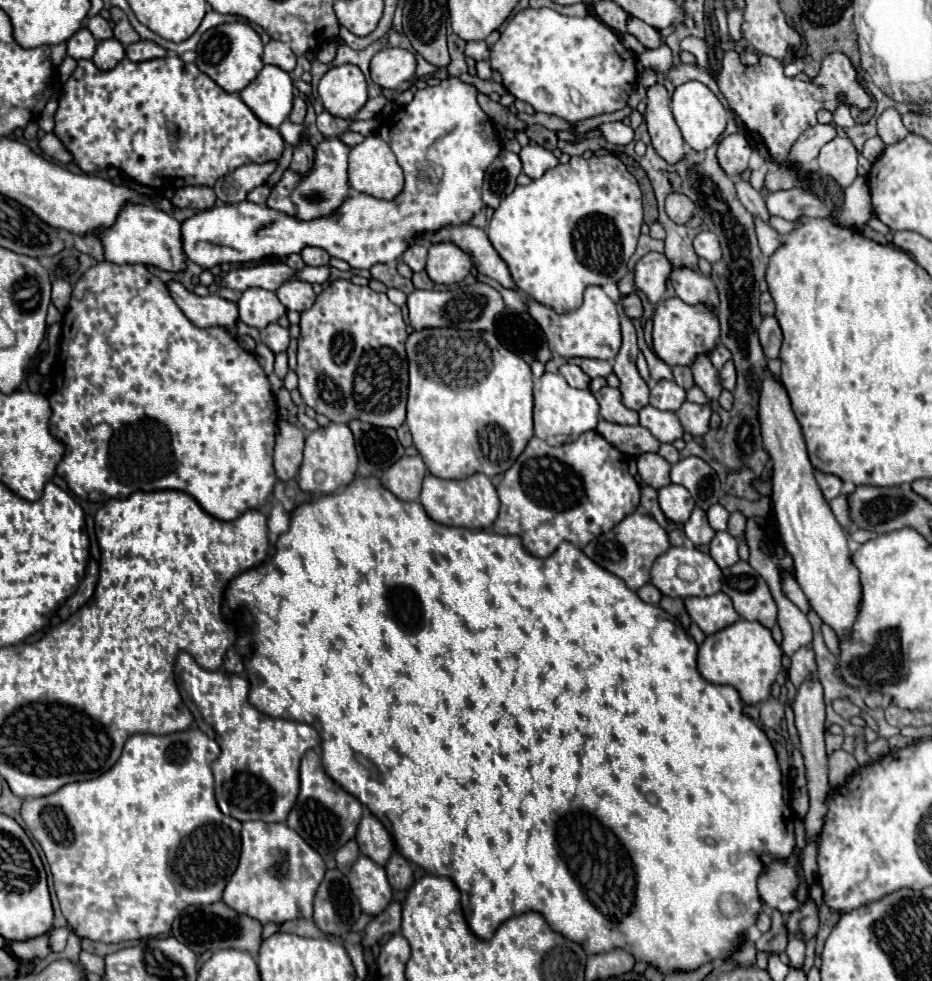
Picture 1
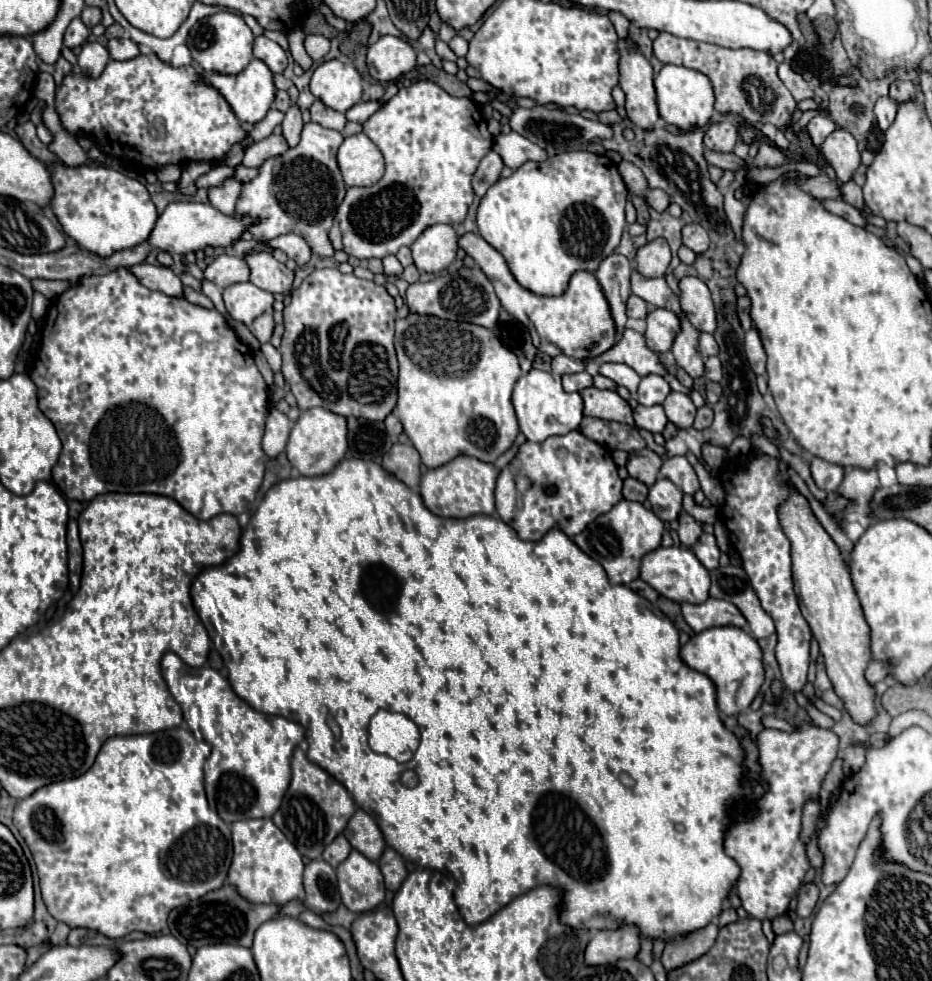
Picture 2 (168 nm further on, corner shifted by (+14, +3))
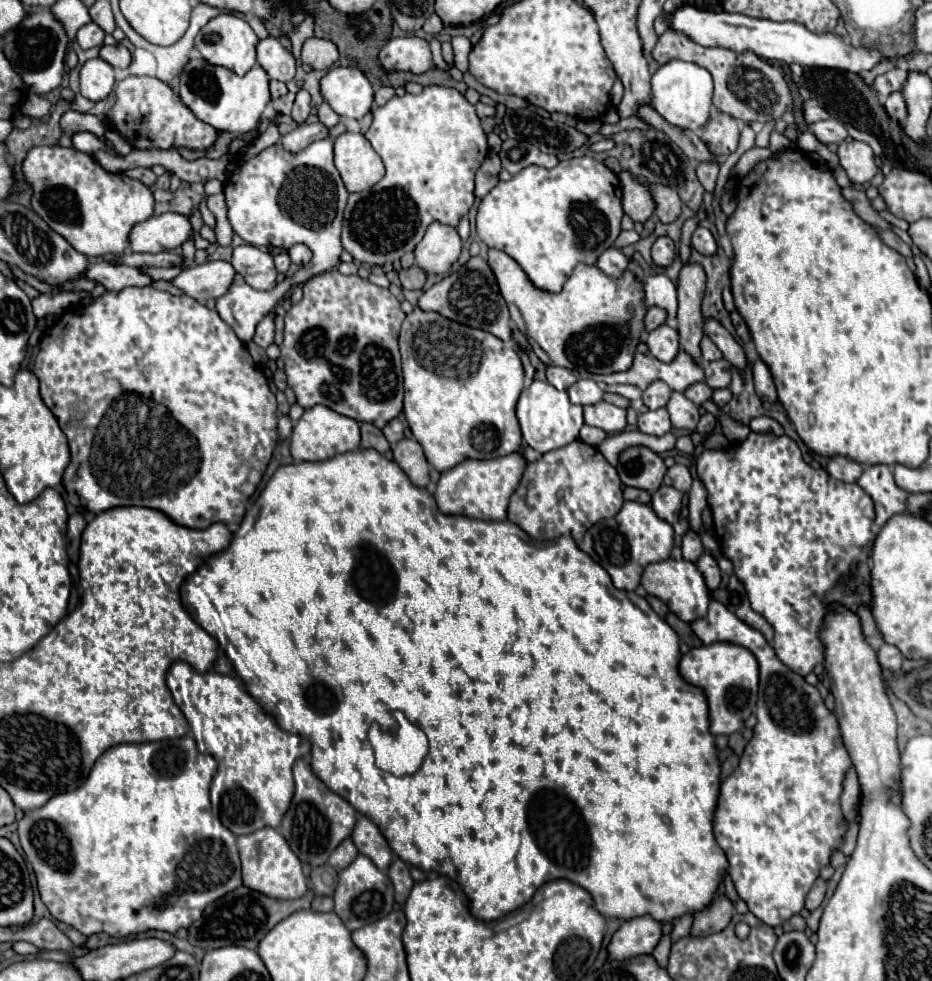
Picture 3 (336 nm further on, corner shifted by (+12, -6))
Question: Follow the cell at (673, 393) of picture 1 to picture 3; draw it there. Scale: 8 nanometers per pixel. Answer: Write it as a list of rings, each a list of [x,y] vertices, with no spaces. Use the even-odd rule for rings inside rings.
[[[656,380],[652,382],[646,390],[644,390],[644,404],[650,408],[650,410],[656,410],[656,408],[662,408],[668,404],[668,398],[670,398],[672,390],[666,382],[662,380]]]

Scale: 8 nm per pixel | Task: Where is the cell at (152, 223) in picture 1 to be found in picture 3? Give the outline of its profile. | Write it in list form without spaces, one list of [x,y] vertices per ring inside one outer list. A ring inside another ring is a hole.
[[[34,146],[28,150],[24,162],[22,162],[22,174],[24,180],[32,188],[30,206],[32,210],[60,236],[68,240],[68,244],[78,250],[84,256],[104,256],[104,254],[122,254],[128,246],[128,232],[132,224],[144,222],[152,216],[154,210],[154,196],[152,190],[142,184],[140,180],[128,178],[124,172],[114,174],[104,170],[90,154],[84,154],[76,148],[64,148],[64,146]]]

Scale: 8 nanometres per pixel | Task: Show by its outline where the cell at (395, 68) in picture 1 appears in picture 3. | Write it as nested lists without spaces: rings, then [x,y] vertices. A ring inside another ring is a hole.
[[[418,36],[392,38],[382,48],[380,62],[386,70],[408,70],[412,74],[424,74],[434,66],[428,42]]]

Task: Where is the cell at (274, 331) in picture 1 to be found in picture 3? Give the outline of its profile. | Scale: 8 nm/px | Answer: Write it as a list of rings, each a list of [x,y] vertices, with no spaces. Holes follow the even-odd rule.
[[[264,316],[260,320],[260,324],[256,326],[254,342],[262,348],[268,348],[274,342],[274,320],[272,320],[272,316]]]

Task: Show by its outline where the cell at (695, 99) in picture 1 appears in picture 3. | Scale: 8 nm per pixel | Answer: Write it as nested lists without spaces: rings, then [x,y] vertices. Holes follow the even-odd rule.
[[[670,60],[662,64],[652,76],[652,106],[666,122],[678,128],[690,128],[690,130],[702,128],[710,118],[710,106],[712,106],[710,72],[694,62],[684,60]]]

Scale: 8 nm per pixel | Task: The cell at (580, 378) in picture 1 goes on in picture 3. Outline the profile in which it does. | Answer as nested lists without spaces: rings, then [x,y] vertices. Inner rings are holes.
[[[578,380],[574,386],[568,388],[568,396],[572,404],[588,406],[602,400],[602,388],[594,380]]]

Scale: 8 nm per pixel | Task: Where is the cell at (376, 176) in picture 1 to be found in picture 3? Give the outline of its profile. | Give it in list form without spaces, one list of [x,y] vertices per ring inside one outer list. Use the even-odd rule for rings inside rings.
[[[344,132],[334,138],[334,166],[348,192],[372,188],[384,176],[384,162],[364,134]]]

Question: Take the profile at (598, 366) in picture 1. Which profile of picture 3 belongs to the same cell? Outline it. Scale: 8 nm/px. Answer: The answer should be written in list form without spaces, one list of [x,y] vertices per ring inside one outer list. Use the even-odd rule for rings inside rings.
[[[548,366],[546,368],[546,378],[558,390],[568,390],[578,380],[568,368],[562,368],[562,366]]]

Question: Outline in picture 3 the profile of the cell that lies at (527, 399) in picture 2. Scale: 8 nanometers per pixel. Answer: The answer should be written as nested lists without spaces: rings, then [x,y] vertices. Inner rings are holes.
[[[534,380],[528,388],[522,390],[516,406],[516,416],[522,428],[524,442],[542,454],[570,444],[572,440],[578,438],[578,432],[584,426],[582,406],[570,404],[566,392],[560,392],[552,384],[540,380]]]

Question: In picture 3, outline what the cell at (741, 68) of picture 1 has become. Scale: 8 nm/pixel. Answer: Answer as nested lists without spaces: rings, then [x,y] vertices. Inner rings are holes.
[[[668,28],[658,44],[652,50],[652,58],[658,64],[666,64],[672,58],[678,60],[686,60],[686,62],[694,62],[702,68],[706,68],[712,78],[714,78],[714,106],[720,112],[726,112],[738,120],[744,122],[768,122],[774,118],[780,118],[786,110],[792,110],[792,98],[790,98],[790,90],[788,84],[784,80],[784,74],[780,68],[774,68],[770,62],[762,60],[760,56],[756,56],[754,52],[746,50],[746,52],[734,52],[728,48],[706,48],[696,44],[694,40],[690,40],[688,36]]]

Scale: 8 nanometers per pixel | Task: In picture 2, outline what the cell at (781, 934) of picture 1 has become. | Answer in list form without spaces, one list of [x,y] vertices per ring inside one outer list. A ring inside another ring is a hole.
[[[780,915],[778,919],[772,921],[772,931],[774,931],[774,935],[782,935],[786,931],[792,931],[792,921],[786,915]]]

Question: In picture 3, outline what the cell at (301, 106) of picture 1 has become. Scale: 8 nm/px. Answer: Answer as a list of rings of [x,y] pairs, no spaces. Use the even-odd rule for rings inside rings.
[[[288,92],[286,96],[272,100],[272,106],[274,106],[274,110],[276,110],[276,112],[280,112],[280,114],[284,114],[284,116],[290,116],[292,102],[294,102],[294,94],[292,94],[292,92]]]

